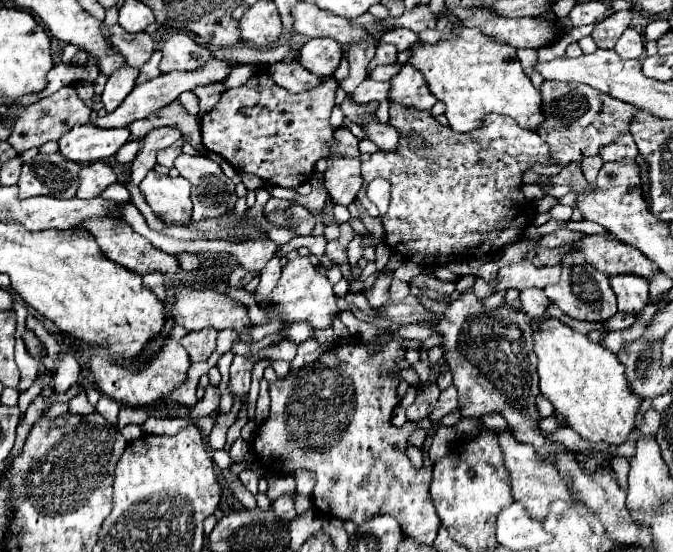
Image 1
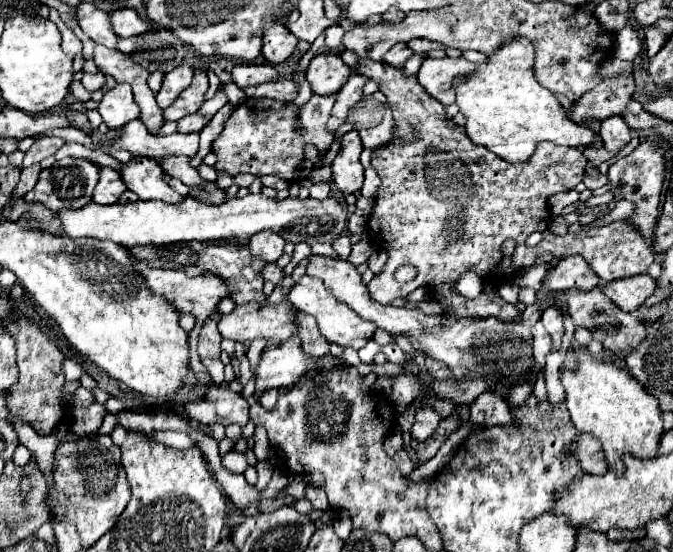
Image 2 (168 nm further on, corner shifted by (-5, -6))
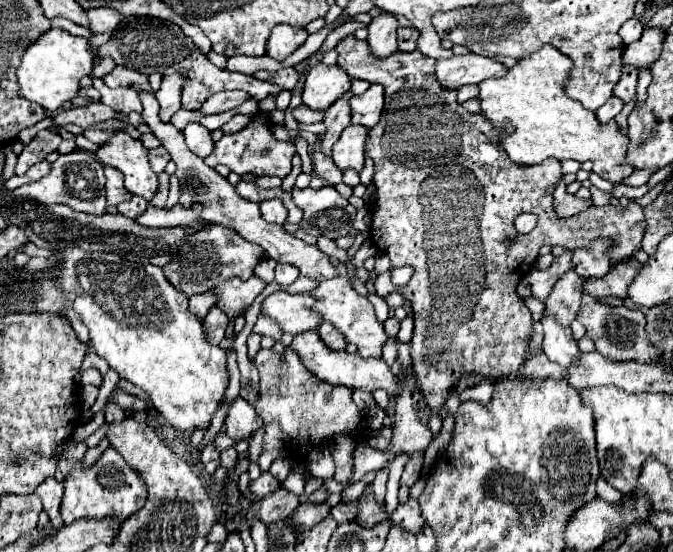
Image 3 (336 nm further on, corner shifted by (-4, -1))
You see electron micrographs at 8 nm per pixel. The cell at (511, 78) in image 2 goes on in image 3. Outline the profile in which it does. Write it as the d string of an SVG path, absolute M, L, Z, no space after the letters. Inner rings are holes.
M543 44L541 50L519 58L519 62L507 70L501 78L487 78L479 84L477 100L481 102L481 114L501 132L499 144L517 164L531 166L541 164L547 158L557 160L591 160L595 164L595 174L603 180L619 184L625 176L633 172L627 166L625 154L629 138L623 136L613 122L599 124L595 112L585 110L579 102L567 98L563 82L569 76L571 60L555 50L551 44ZM511 124L513 132L507 134L505 126Z

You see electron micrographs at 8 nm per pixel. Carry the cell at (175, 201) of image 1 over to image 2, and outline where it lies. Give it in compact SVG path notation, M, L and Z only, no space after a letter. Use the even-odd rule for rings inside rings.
M132 157L120 169L122 181L140 199L160 199L166 203L182 203L182 195L174 193L164 181L162 167L152 157Z

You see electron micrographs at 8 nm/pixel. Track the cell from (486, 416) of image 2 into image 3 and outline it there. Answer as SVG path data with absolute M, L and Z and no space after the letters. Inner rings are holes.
M481 382L477 388L471 388L471 390L465 390L461 396L459 396L461 402L465 400L473 400L473 402L479 402L483 406L491 404L491 384L489 382Z

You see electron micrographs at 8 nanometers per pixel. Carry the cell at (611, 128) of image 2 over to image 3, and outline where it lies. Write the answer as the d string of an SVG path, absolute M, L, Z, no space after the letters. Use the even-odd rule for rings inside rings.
M611 96L609 102L605 102L605 104L595 112L595 116L597 116L597 120L599 120L601 124L607 124L611 118L615 118L615 116L621 112L621 108L623 108L623 102L621 102L619 98Z

